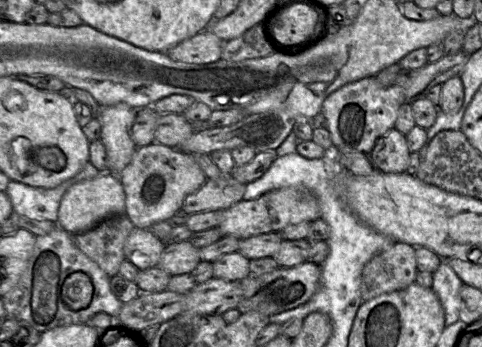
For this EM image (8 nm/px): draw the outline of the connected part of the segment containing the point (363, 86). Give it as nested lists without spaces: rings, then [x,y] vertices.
[[[367,77],[331,93],[324,100],[320,113],[326,118],[326,128],[336,151],[370,154],[377,140],[395,128],[398,110],[404,102],[407,101],[402,87],[384,87],[375,77]]]

